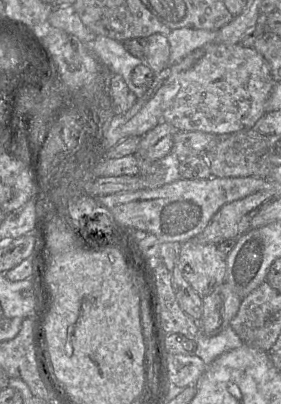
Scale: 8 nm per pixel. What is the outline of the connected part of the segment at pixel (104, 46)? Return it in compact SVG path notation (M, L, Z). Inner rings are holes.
M97 35L93 42L86 45L99 62L108 68L112 74L122 76L123 80L137 98L145 94L149 88L148 86L136 87L131 81L133 69L144 62L131 55L125 49L122 42L106 36Z

